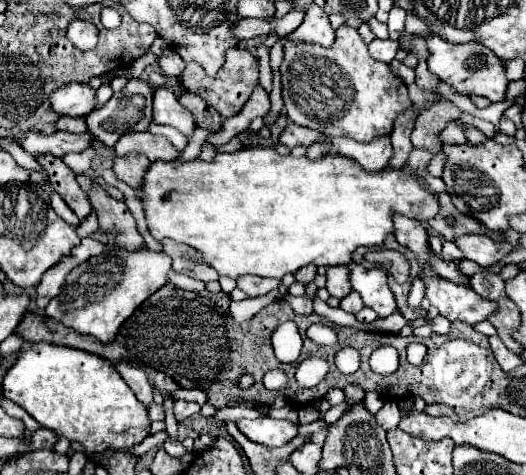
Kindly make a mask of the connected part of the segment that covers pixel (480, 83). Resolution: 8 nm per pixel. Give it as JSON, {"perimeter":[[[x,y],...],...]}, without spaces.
{"perimeter":[[[428,32],[428,36],[426,36],[426,48],[430,54],[426,60],[428,70],[432,74],[436,74],[440,80],[444,80],[446,84],[450,84],[458,94],[484,96],[492,102],[504,100],[506,86],[508,86],[506,68],[504,68],[504,62],[500,58],[496,58],[496,54],[490,48],[482,46],[480,42],[452,44],[452,42],[438,38],[438,34],[432,34],[432,32]]]}

